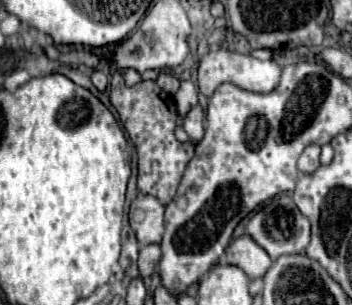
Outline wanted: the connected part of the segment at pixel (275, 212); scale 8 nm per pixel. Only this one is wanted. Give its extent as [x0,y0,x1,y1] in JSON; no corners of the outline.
[246,195,310,259]

